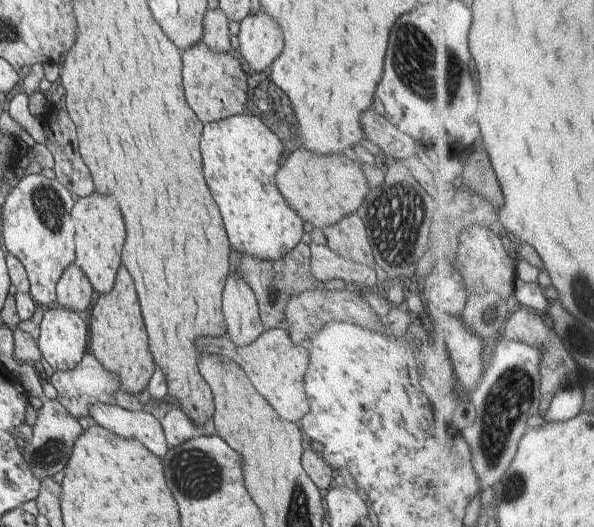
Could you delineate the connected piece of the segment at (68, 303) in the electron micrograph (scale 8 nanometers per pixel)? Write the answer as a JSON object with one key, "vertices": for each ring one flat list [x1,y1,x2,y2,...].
{"vertices":[[74,262,69,266,56,285,56,305,77,313,89,308,93,290,81,268]]}

